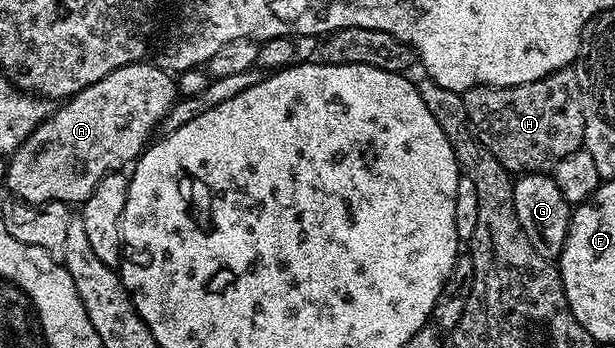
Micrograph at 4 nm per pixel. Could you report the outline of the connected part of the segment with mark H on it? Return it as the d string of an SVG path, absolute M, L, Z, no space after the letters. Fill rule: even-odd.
M572 67L560 68L559 71L547 74L535 82L523 82L519 86L480 84L469 88L463 95L469 127L477 136L477 141L487 150L491 150L491 154L495 154L497 161L511 174L552 173L554 166L563 158L567 158L567 154L584 145L583 106L577 74Z

